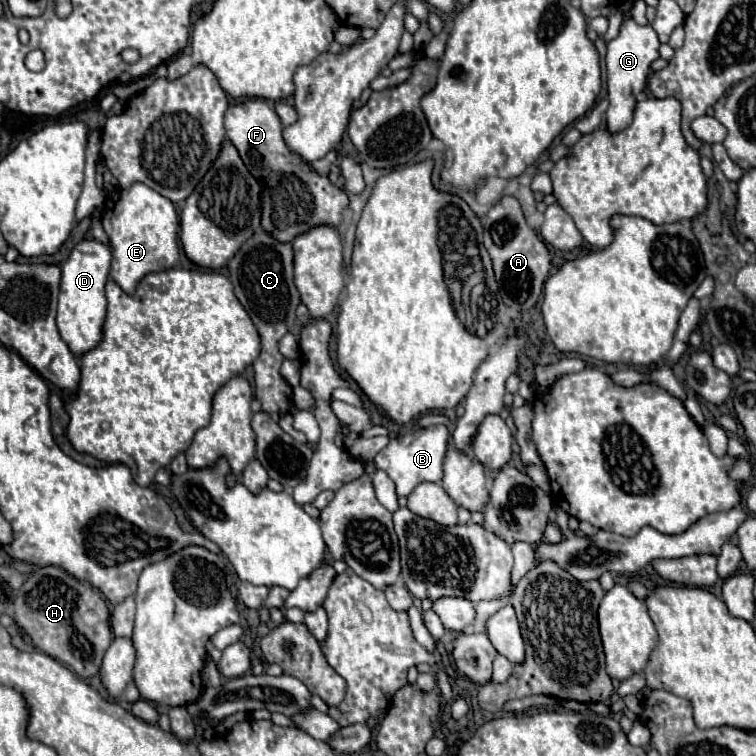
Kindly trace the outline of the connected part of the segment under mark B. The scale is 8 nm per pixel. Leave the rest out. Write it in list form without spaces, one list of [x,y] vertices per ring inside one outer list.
[[[445,424],[419,428],[411,434],[391,438],[387,448],[375,456],[375,464],[379,470],[385,470],[389,474],[389,478],[395,482],[397,494],[407,496],[421,482],[441,482],[447,444],[449,444],[449,430]]]

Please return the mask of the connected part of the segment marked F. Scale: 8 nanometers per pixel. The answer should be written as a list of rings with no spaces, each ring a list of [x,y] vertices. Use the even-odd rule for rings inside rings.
[[[247,98],[229,106],[225,112],[225,128],[227,138],[233,142],[233,146],[237,146],[241,160],[245,166],[249,166],[249,172],[253,172],[253,176],[263,184],[261,228],[267,234],[273,234],[273,238],[279,242],[291,242],[299,234],[313,230],[313,226],[341,226],[343,210],[349,208],[345,190],[329,182],[327,176],[317,174],[311,164],[305,166],[305,162],[301,162],[301,158],[297,158],[297,154],[285,146],[281,120],[265,100]]]

